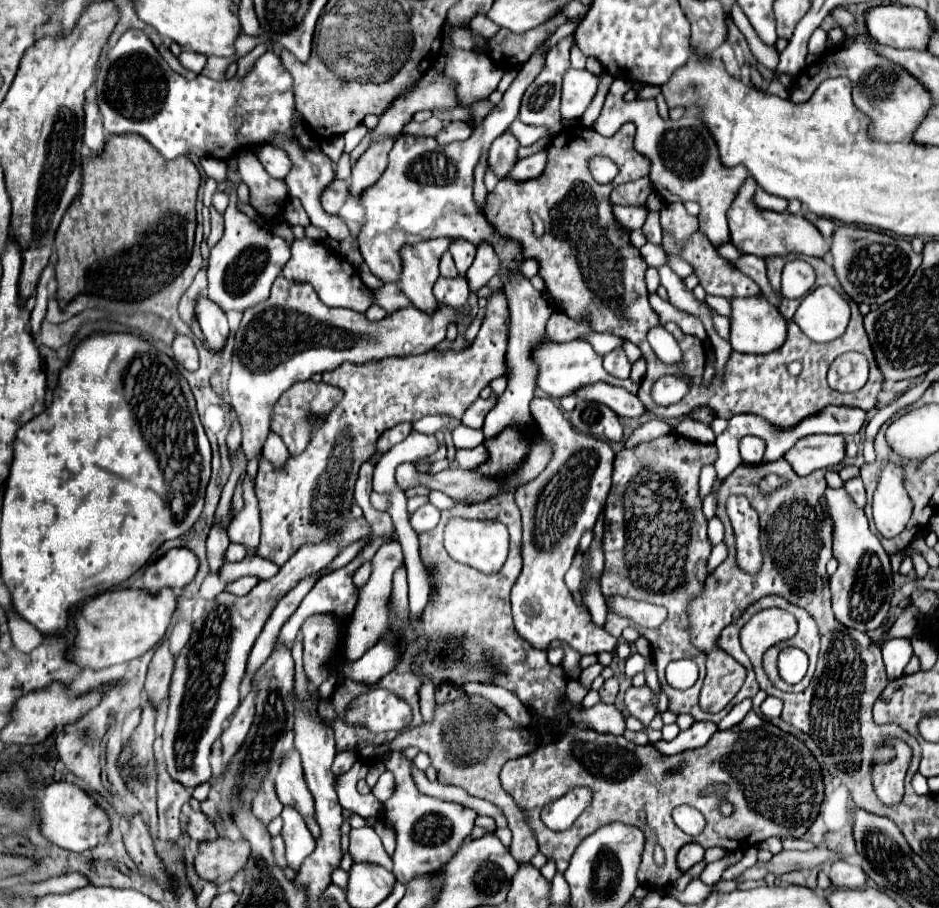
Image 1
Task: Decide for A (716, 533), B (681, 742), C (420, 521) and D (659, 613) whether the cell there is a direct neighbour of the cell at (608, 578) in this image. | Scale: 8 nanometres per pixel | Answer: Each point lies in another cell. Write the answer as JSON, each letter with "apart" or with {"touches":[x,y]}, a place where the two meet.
{"A":{"touches":[707,533]},"B":{"touches":[707,720]},"C":"apart","D":{"touches":[646,601]}}

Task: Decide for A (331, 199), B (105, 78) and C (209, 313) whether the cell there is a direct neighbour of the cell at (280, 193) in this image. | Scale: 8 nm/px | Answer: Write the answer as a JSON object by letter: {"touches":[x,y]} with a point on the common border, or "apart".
{"A":"apart","B":{"touches":[245,151]},"C":"apart"}

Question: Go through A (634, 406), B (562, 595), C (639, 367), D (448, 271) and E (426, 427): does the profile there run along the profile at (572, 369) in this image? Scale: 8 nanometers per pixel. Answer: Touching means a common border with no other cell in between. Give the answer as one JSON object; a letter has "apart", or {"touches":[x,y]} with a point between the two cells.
{"A":{"touches":[608,383]},"B":{"touches":[550,397]},"C":{"touches":[633,381]},"D":"apart","E":"apart"}

